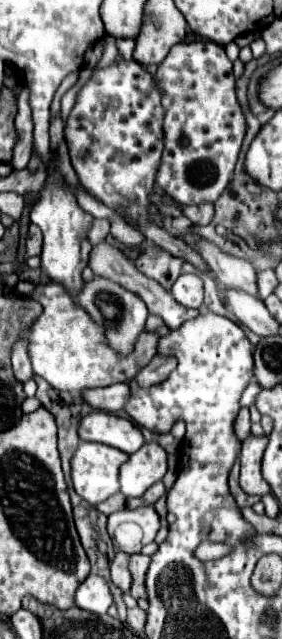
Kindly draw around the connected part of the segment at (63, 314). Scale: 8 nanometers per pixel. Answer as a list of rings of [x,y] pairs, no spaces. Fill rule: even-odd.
[[[59,283],[37,285],[37,289],[31,293],[31,299],[43,305],[43,313],[31,325],[29,333],[29,355],[33,361],[33,371],[59,391],[83,391],[89,387],[107,387],[117,381],[125,381],[135,377],[157,353],[157,343],[161,337],[151,331],[139,333],[129,355],[119,355],[113,351],[107,345],[103,327],[97,325]]]

